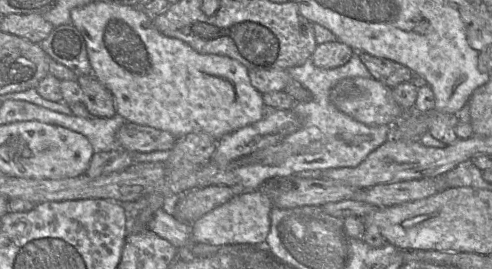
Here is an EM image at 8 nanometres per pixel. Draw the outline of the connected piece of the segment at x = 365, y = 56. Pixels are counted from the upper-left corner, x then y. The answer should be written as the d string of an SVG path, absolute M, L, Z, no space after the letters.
M361 52L359 55L372 77L390 88L411 80L412 71L398 62L372 56L365 52Z

